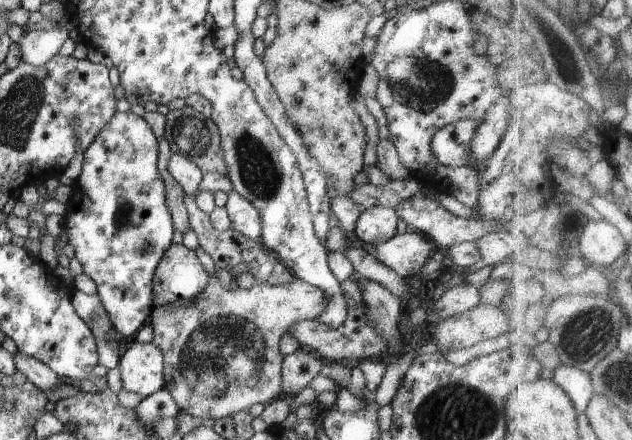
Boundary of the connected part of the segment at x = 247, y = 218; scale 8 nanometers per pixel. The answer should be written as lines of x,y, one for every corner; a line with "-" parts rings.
236,191
228,193
227,211
231,228
255,241
259,241
262,223
258,209

